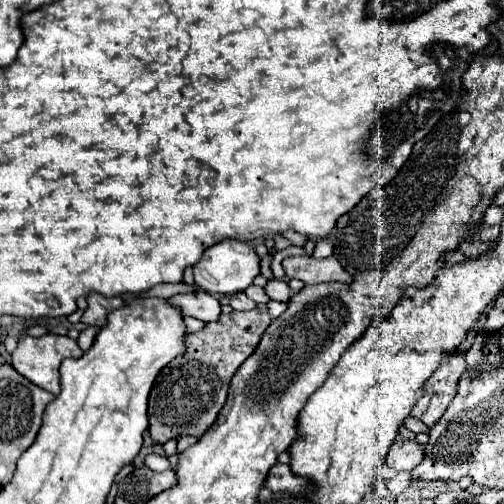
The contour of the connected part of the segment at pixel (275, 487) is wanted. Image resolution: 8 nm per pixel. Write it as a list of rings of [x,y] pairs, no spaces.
[[[274,464],[272,470],[268,472],[268,478],[264,482],[264,488],[278,492],[278,490],[286,490],[286,492],[304,492],[306,488],[310,490],[308,482],[302,478],[296,478],[290,470],[288,464]]]

